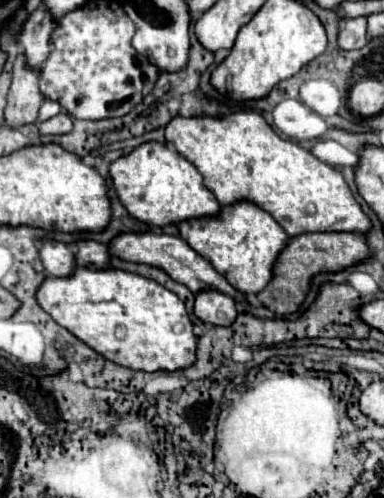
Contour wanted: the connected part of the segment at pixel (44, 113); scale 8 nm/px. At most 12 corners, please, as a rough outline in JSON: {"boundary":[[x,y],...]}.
{"boundary":[[45,99],[39,119],[45,121],[61,111],[57,101]]}

